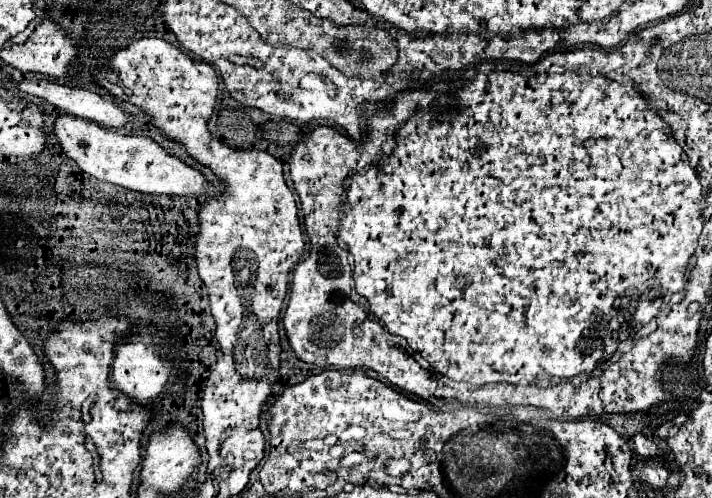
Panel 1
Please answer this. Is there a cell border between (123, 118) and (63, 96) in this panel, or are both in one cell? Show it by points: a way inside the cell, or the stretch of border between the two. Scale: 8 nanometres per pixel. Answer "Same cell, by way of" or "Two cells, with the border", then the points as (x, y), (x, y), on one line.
Same cell, by way of (93, 107)

